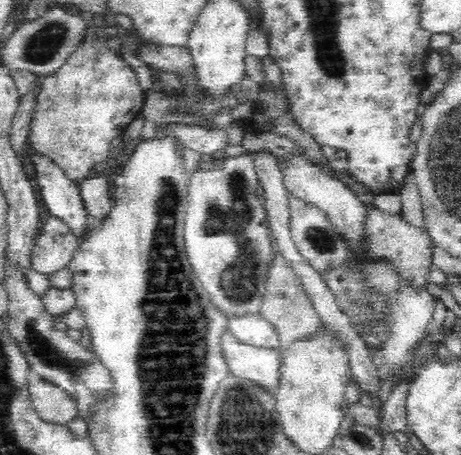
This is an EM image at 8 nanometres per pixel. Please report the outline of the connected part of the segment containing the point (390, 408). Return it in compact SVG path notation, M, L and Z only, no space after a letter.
M398 382L398 384L389 392L390 395L386 398L383 404L384 412L382 414L382 423L387 430L391 432L407 431L407 415L405 402L410 390L409 382Z

